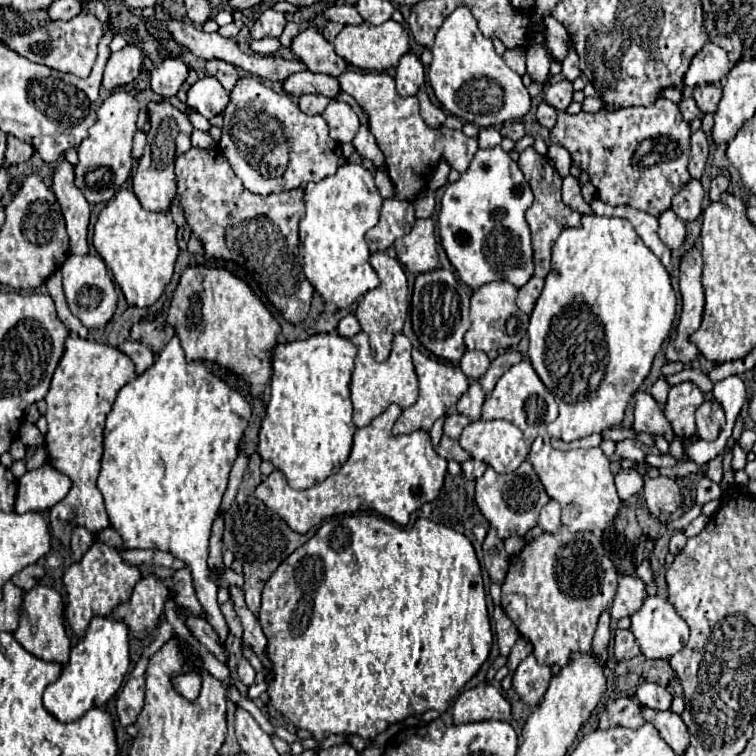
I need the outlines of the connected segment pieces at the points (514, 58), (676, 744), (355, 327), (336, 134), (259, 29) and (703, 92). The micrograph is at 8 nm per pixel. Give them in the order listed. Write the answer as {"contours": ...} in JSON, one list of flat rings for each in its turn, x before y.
{"contours":[[[507,49,503,59,515,73,525,75,525,49]],[[641,705,641,713,643,713,645,721,655,725,659,735,669,743,669,747,677,755,681,755,685,751,685,747,689,745,689,733,687,733,687,727,685,727,683,719,677,713,673,713,673,711,655,711,655,709,647,709,643,705]],[[351,313,345,315,345,317,339,321,339,325,337,325,337,333,339,333,341,337,347,337,347,339,355,337,359,331,361,331,361,327,359,327,357,319,355,319]],[[331,101,323,111,323,119,329,125,329,135,339,143,353,141,359,129,357,113,343,101]],[[267,9,261,13,261,17,251,27,251,39,263,39,263,37,279,37,283,33,283,27,287,25,287,19,283,13,277,13,273,9]],[[699,85,693,89,693,99,703,113,715,113,721,101,721,87,715,85]]]}

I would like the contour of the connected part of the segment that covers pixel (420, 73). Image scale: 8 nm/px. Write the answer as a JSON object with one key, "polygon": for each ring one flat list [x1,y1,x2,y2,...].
{"polygon":[[407,53,401,57,395,73,397,81,397,93,401,97,411,97,417,93,417,89,425,83,425,69,417,55]]}

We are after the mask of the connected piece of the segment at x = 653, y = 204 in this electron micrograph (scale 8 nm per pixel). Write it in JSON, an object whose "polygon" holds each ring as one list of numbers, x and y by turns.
{"polygon":[[659,97,651,107,623,107,613,113,605,109,597,113,581,111,577,115,567,115,559,111,557,123,551,129,551,143,563,145,571,153,573,163,581,171,589,173,591,183,595,185,601,201,609,205,631,205,655,217,667,211,671,205,671,199,675,197,675,193,679,193,683,169,685,169,683,183,687,185,687,181,691,181,691,175,687,173,689,139,691,139,691,129,689,129,689,123,683,121,683,115,679,113,677,103,671,103,663,97]]}

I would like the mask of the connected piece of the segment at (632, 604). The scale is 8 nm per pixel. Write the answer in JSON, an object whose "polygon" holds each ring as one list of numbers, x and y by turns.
{"polygon":[[637,575,621,577,617,597,609,609,611,619,619,621,621,617,631,617,631,613,641,609,643,599,645,599,645,583]]}

